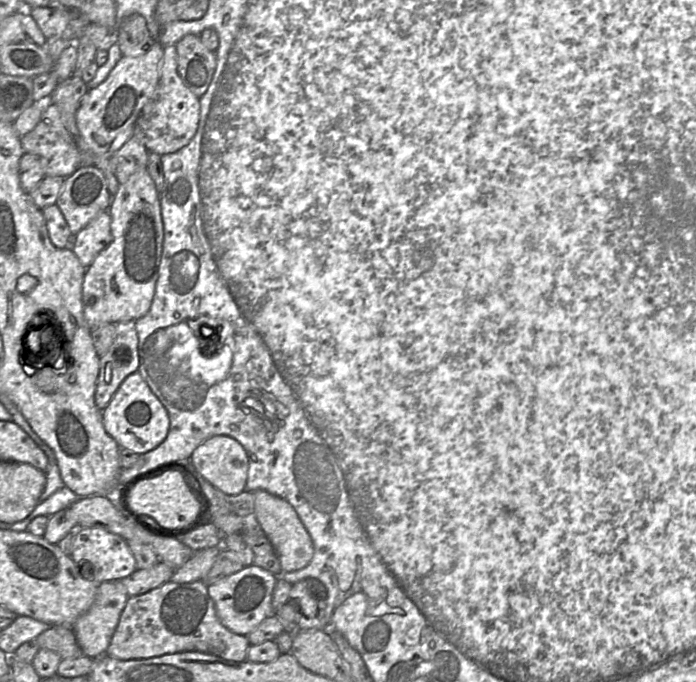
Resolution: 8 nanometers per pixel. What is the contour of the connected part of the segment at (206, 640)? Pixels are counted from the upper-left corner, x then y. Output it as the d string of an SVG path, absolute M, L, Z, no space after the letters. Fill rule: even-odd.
M168 581L144 594L128 598L105 654L119 660L130 660L197 651L242 662L247 660L249 647L247 636L230 631L219 621L204 581Z

